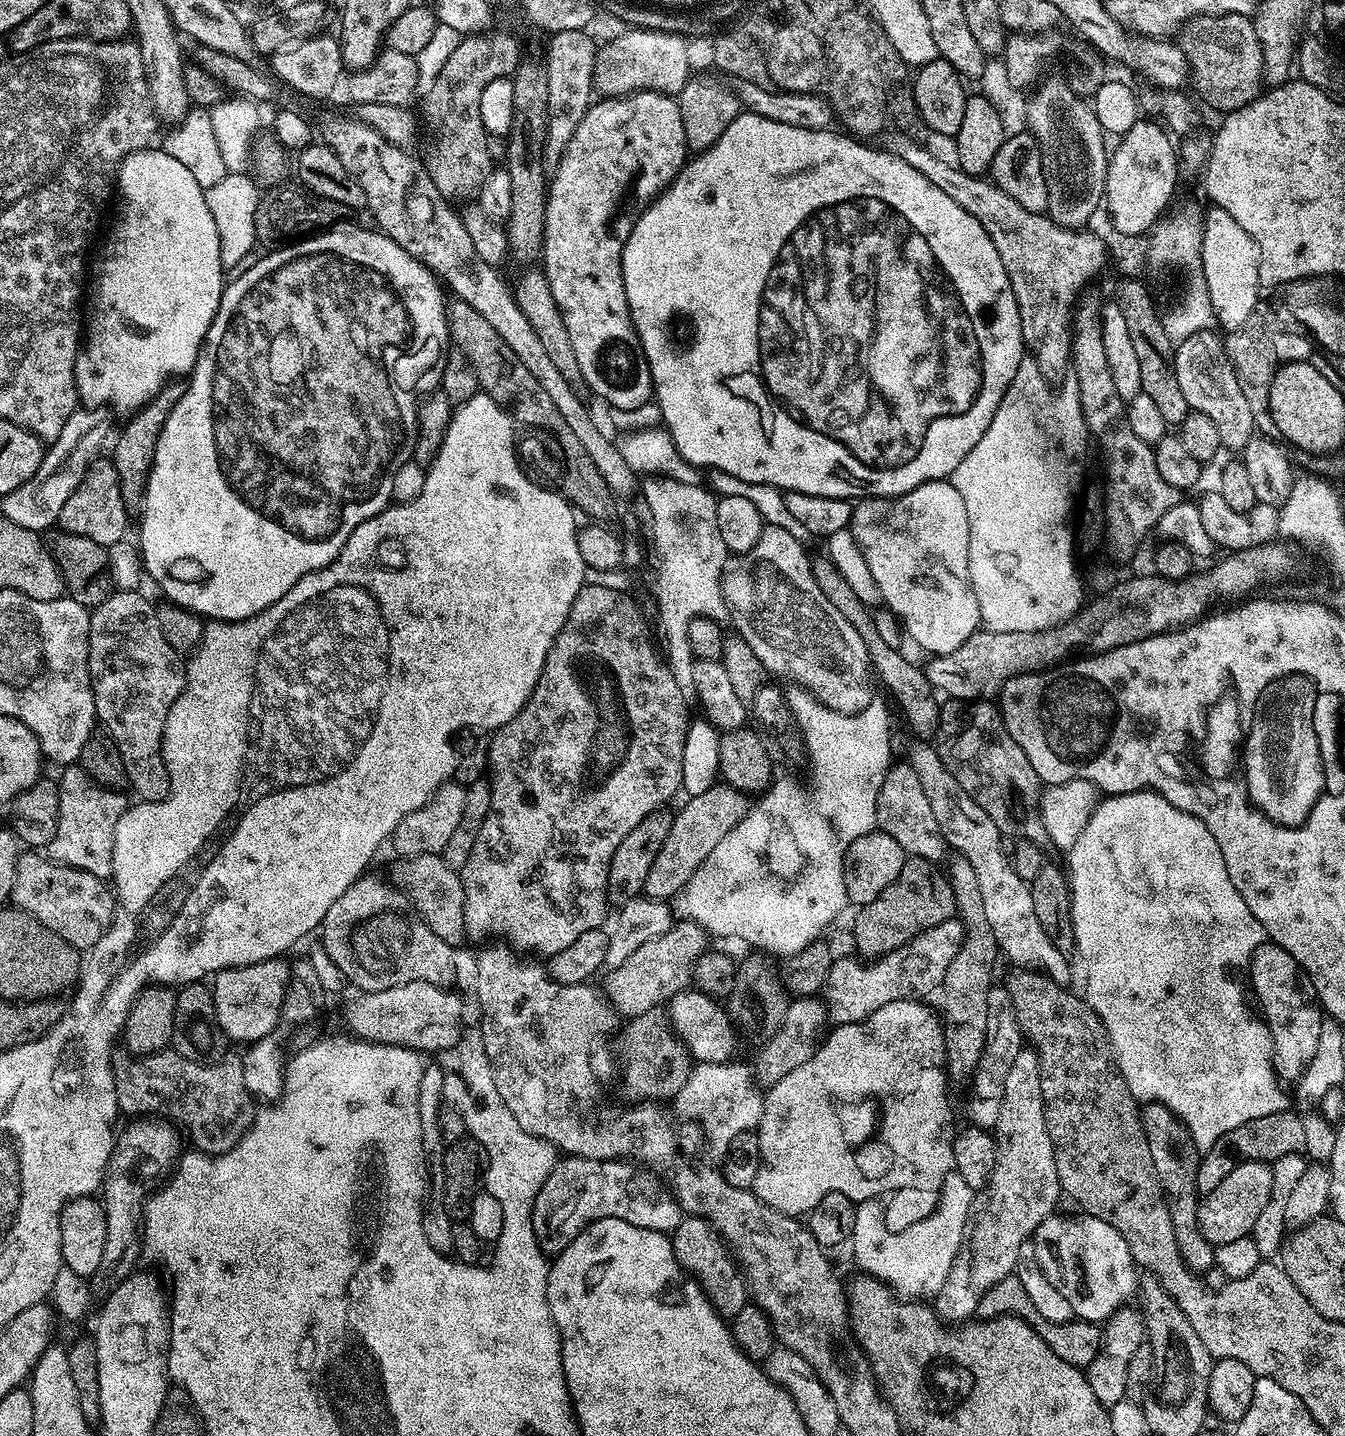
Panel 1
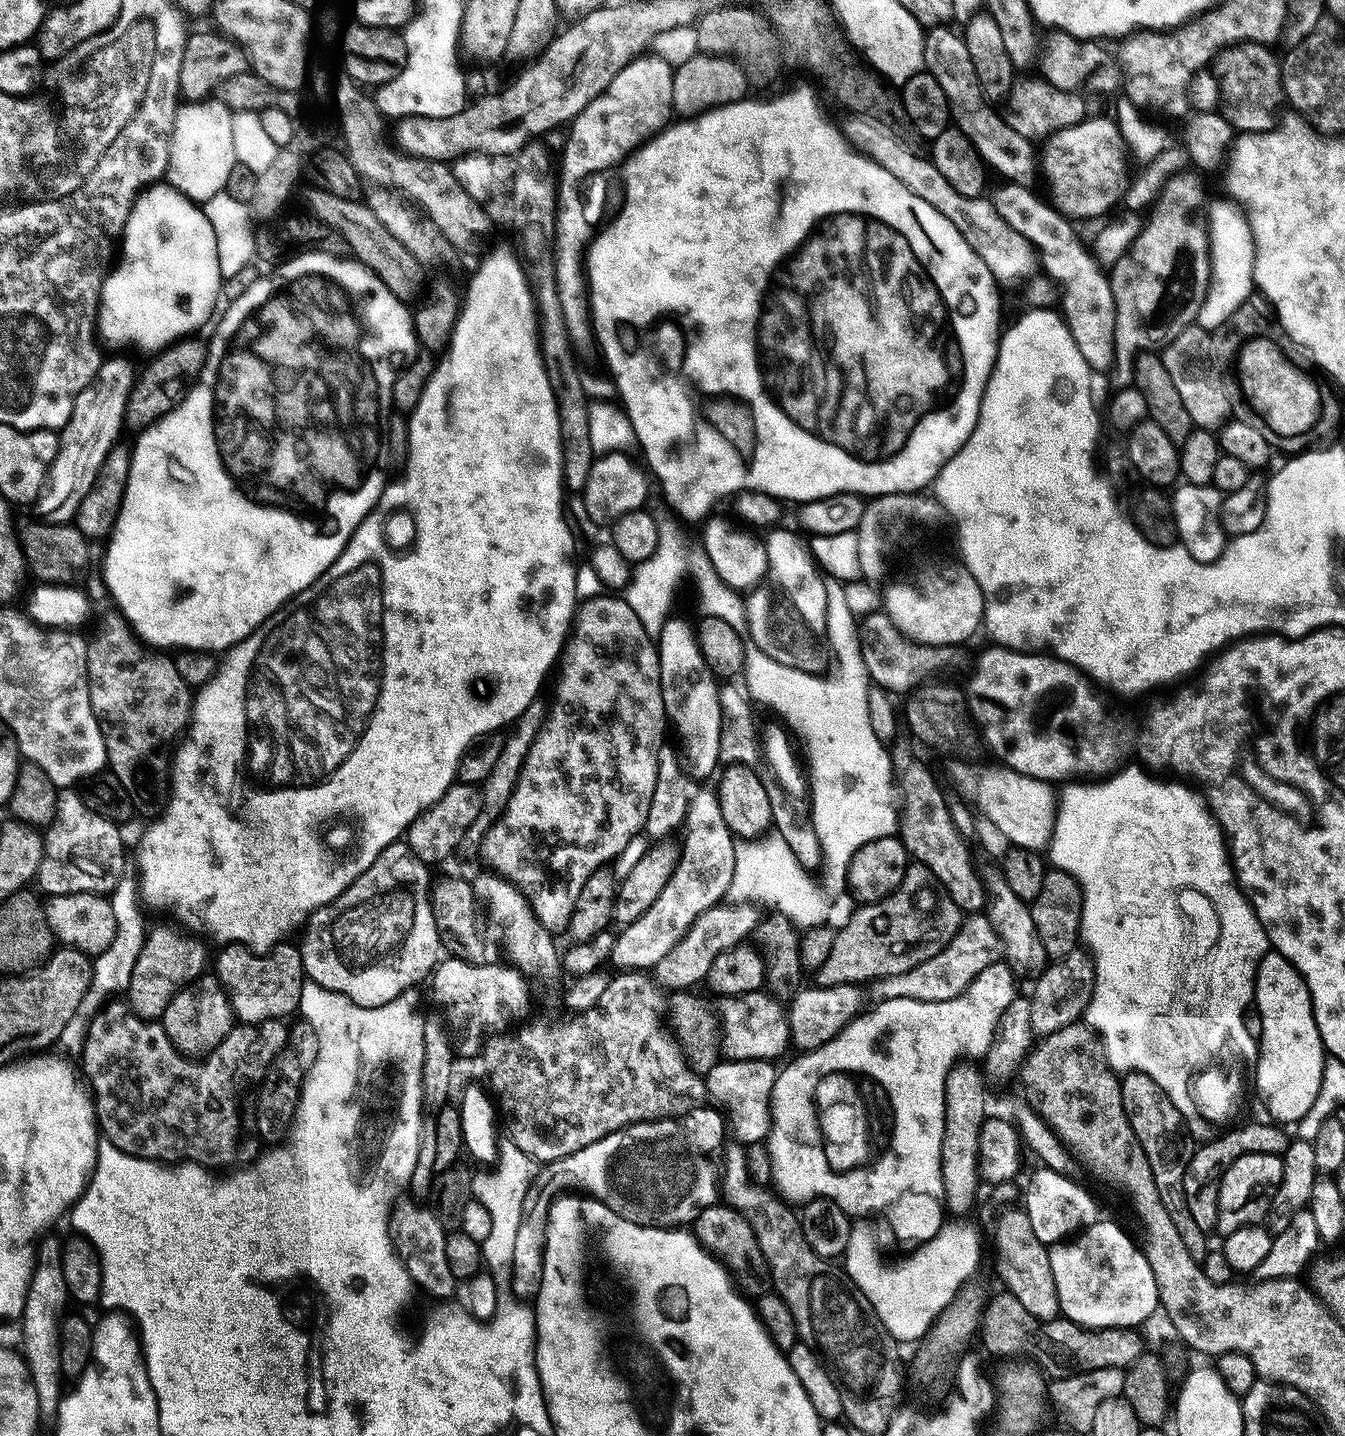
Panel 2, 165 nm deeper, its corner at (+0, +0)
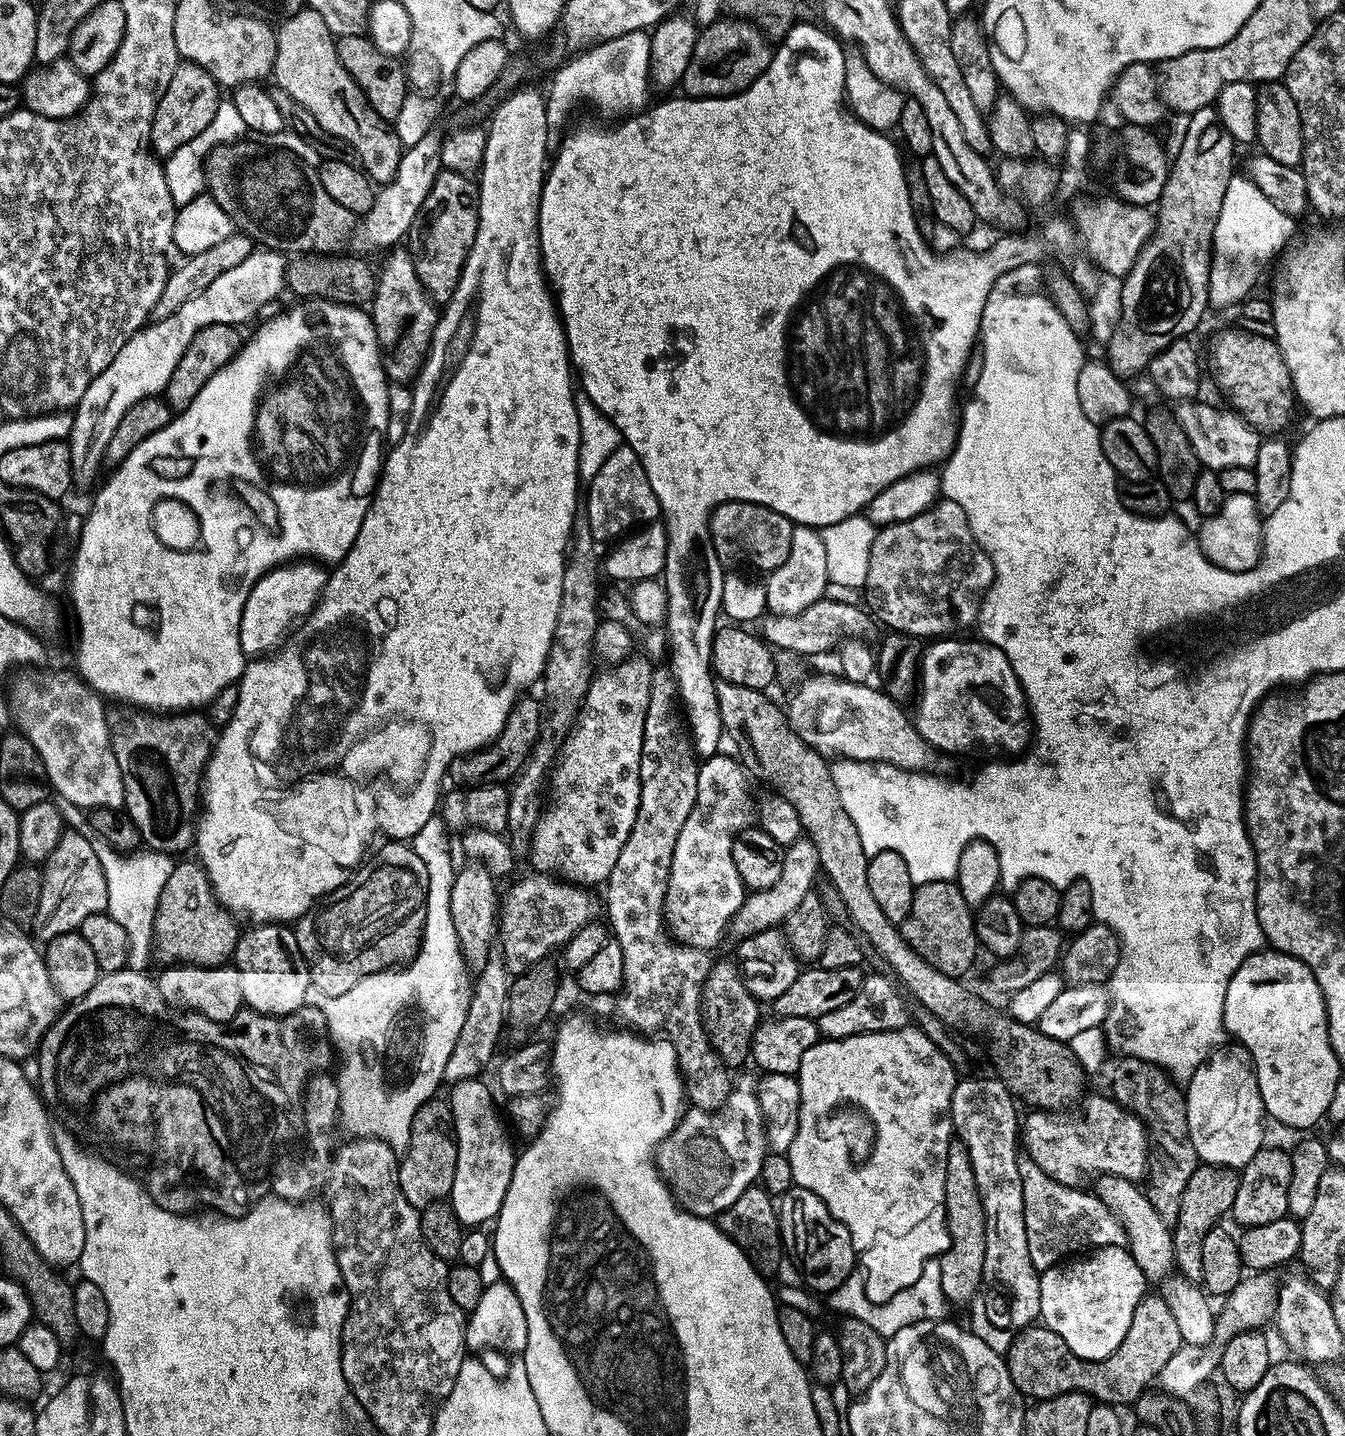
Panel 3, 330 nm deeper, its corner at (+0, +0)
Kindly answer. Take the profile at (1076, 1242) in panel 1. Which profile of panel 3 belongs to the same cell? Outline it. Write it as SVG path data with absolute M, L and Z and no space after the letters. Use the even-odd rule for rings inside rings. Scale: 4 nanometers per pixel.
M1127 1247L1098 1248L1040 1273L1040 1320L1078 1359L1104 1360L1122 1346L1134 1310L1146 1295L1144 1287L1142 1270Z

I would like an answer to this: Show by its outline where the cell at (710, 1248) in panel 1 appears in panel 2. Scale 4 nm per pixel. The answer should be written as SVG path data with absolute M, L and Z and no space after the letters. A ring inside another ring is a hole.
M717 1202L702 1210L694 1222L694 1235L704 1248L707 1248L735 1278L739 1287L749 1297L755 1298L762 1293L769 1291L770 1273L766 1254L762 1254L762 1246L758 1244L758 1238L746 1222L746 1218L738 1210L734 1210L729 1204Z

